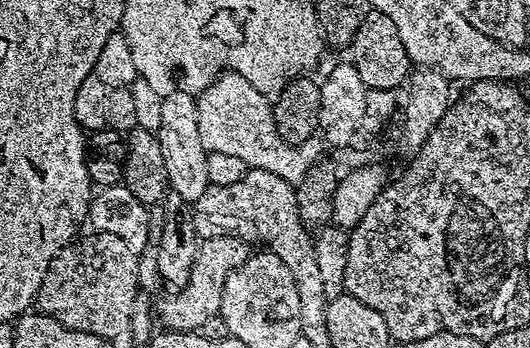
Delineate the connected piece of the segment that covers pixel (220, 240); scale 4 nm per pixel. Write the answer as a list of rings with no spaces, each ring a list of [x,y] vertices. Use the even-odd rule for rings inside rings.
[[[210,237],[199,244],[199,251],[194,257],[189,279],[184,287],[179,288],[174,295],[168,295],[160,303],[158,319],[170,331],[199,332],[201,325],[209,317],[220,313],[222,305],[222,285],[226,285],[226,277],[247,261],[250,254],[249,244],[243,243],[238,237]]]

